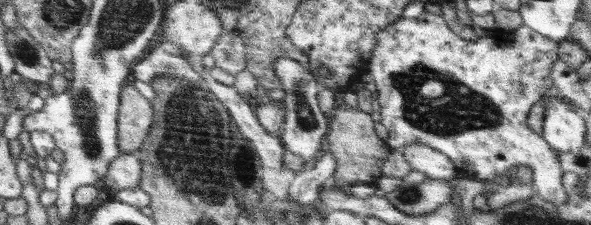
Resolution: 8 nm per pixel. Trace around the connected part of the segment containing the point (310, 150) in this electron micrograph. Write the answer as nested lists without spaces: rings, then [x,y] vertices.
[[[280,56],[276,60],[276,77],[281,81],[282,89],[286,92],[284,105],[287,108],[284,116],[283,128],[278,133],[283,148],[305,162],[309,162],[321,148],[321,140],[327,136],[327,120],[323,110],[319,110],[318,92],[321,85],[298,60],[288,56]]]

